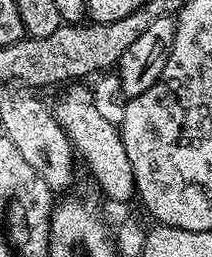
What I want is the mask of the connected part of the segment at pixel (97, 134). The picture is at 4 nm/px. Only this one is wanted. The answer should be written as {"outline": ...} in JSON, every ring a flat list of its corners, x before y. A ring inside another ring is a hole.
{"outline":[[71,84,66,87,67,90,59,98,59,103,54,103,53,113,57,121,61,124,61,128,67,134,67,138,71,142,71,149,76,155,83,157,83,162,87,165,89,173,95,177,95,182,112,198,115,202,127,202,130,198,136,197,135,193,135,177,133,176,133,164,129,164,129,156,125,152,125,144,123,136,118,125,115,126,91,103,91,94,86,90,86,85]]}

